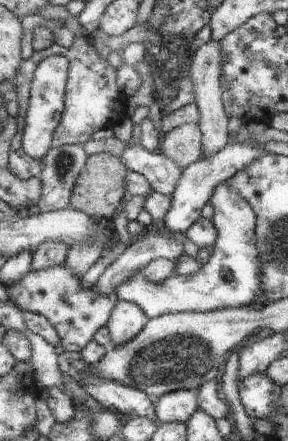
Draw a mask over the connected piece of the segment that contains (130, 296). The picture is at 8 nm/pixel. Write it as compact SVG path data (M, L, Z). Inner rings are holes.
M229 181L222 183L215 189L209 203L213 205L214 209L213 223L218 231L218 242L213 249L212 257L203 265L203 269L189 276L175 274L164 282L158 283L148 282L142 273L137 274L116 291L121 301L138 305L149 319L156 319L167 314L209 313L222 309L261 307L263 305L264 302L261 297L263 262L257 245L259 243L257 239L257 214L250 203L229 185Z

